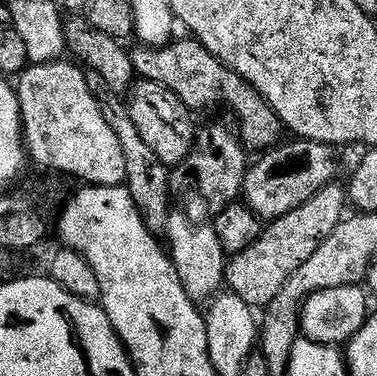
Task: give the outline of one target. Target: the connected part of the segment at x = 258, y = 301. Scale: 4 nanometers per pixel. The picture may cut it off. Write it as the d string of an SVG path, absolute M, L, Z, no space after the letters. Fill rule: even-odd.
M343 184L328 185L318 195L314 195L302 207L290 211L271 222L261 232L260 238L246 251L235 254L226 265L226 285L231 292L240 296L246 304L253 307L266 307L286 287L290 275L318 251L318 247L338 227L338 223L345 216L346 189Z

